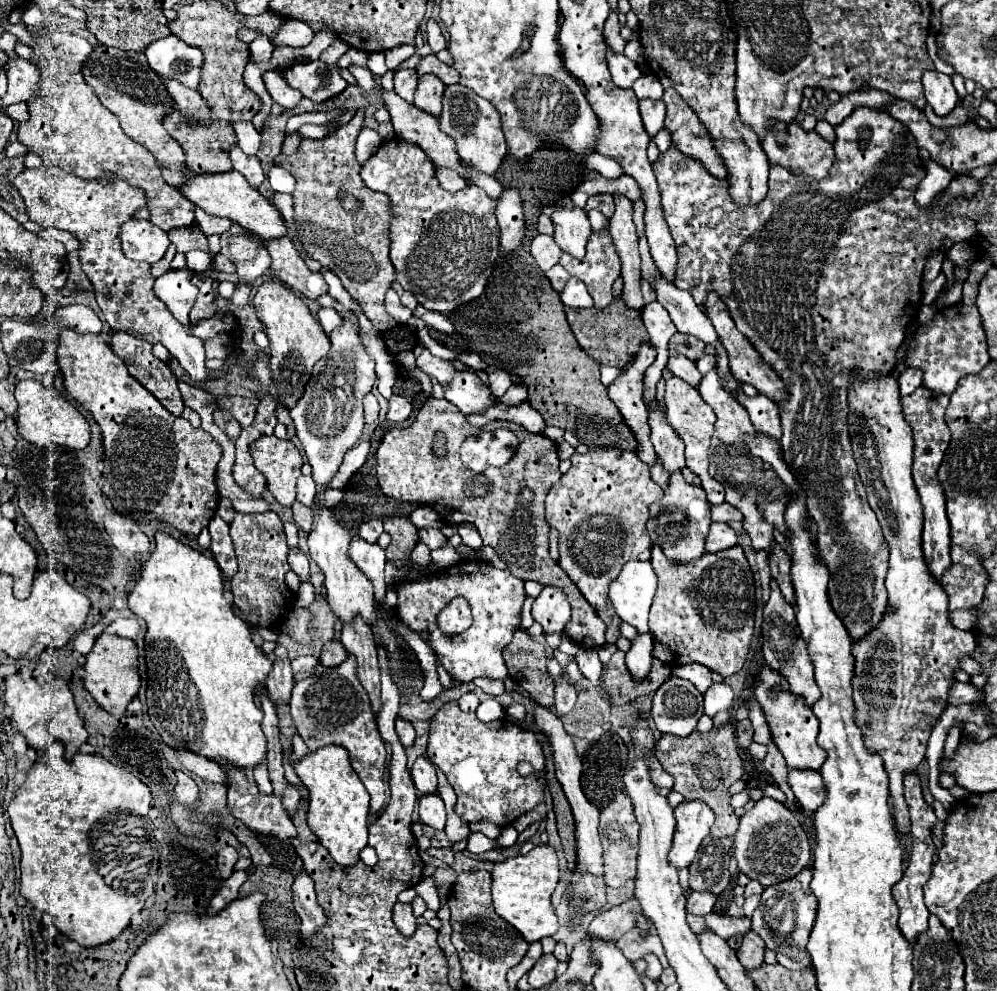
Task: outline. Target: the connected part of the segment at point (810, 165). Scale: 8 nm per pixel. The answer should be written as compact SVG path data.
M775 120L769 122L762 148L771 164L791 170L795 176L805 178L823 178L833 166L833 146L823 140L815 130L803 130L797 122L791 122L787 132L787 146L781 148L775 144Z

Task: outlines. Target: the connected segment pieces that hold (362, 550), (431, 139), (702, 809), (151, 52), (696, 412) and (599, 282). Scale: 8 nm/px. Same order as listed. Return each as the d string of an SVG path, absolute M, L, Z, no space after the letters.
M357 534L351 540L351 548L347 550L347 556L353 560L353 564L365 572L371 582L373 582L373 590L375 590L375 600L377 604L383 604L385 600L385 580L383 580L383 568L387 564L385 558L385 550L375 542L365 542L363 538L359 538Z
M383 92L383 102L385 102L385 106L387 106L389 114L391 114L391 122L393 122L393 128L395 128L397 138L407 140L407 142L411 142L411 144L419 144L419 148L423 148L423 152L427 152L427 158L429 158L431 162L435 162L437 168L451 168L451 170L457 170L459 176L463 176L463 178L471 184L471 174L461 166L459 154L455 154L455 142L453 142L445 132L441 132L439 122L437 122L431 114L427 114L427 112L415 108L413 104L407 104L407 102L405 102L403 98L399 98L395 92Z
M703 800L695 802L681 802L675 808L675 836L673 836L673 846L667 856L669 864L675 866L677 870L687 868L697 850L701 840L709 834L709 828L713 826L713 810L703 804Z
M169 34L149 44L145 50L147 64L157 74L179 80L187 88L199 88L203 54L199 48L193 48Z
M675 376L667 380L665 406L667 406L667 422L675 428L675 432L679 432L679 438L685 442L685 462L687 462L687 468L695 476L699 476L701 486L707 492L709 504L723 504L725 490L707 470L707 448L709 448L709 440L713 436L713 424L717 420L715 412L707 404L703 404L701 394L697 392L697 388L691 388L687 382L683 382L683 380L675 378Z
M609 226L601 232L591 232L583 260L575 260L571 254L563 252L559 264L571 276L585 282L595 308L603 310L611 304L611 286L621 276L621 260L609 236Z

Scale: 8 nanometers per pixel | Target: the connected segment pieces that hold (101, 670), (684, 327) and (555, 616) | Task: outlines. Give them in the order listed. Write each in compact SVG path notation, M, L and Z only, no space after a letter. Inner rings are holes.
M103 632L95 640L95 644L83 664L83 668L85 668L83 688L95 698L95 702L103 710L107 710L115 718L123 716L125 706L135 698L135 694L139 690L141 682L139 682L139 672L137 672L137 656L139 656L139 652L137 652L137 646L133 640Z
M663 276L655 284L651 284L651 288L655 292L655 300L669 312L669 316L679 332L691 334L691 336L703 340L705 344L713 344L713 346L719 344L717 332L715 332L711 320L707 318L703 308L693 302L693 296L689 292L683 292L681 288L671 284Z
M545 586L543 592L535 598L533 610L531 610L535 622L543 626L545 632L563 632L565 624L571 618L571 606L567 602L567 596L563 596L561 588Z

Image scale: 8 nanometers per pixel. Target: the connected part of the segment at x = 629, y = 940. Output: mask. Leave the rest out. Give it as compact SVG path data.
M633 928L629 934L625 934L619 942L617 948L623 952L623 956L629 962L637 962L643 954L655 952L657 956L663 956L663 946L657 936L641 936L637 928Z

